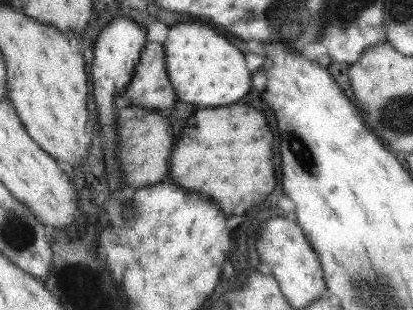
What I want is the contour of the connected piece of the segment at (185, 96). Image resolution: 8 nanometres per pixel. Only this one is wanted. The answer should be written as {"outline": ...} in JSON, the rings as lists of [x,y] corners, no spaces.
{"outline":[[[178,24],[168,30],[161,45],[166,74],[178,100],[216,108],[236,102],[250,90],[250,78],[242,54],[214,30],[198,24]]]}

